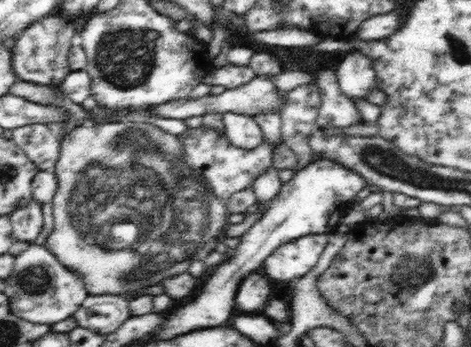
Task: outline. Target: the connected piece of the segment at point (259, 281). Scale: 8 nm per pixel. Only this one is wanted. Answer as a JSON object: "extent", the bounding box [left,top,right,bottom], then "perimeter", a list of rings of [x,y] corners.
{"extent":[235,268,274,314],"perimeter":[[[263,268],[257,270],[257,272],[251,272],[239,284],[239,292],[237,292],[237,298],[235,298],[239,314],[249,314],[253,310],[263,308],[268,304],[269,298],[274,296],[271,292],[269,278],[263,272]]]}

